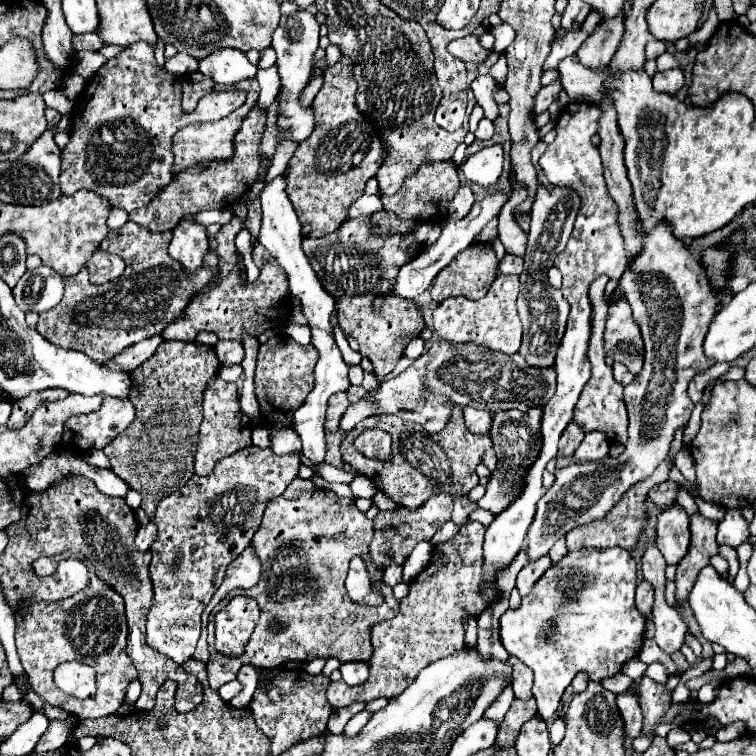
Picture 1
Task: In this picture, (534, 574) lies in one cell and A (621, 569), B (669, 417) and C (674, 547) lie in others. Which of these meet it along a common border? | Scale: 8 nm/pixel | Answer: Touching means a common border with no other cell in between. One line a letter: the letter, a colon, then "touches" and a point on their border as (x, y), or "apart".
A: touches (536, 580)
B: touches (539, 557)
C: apart

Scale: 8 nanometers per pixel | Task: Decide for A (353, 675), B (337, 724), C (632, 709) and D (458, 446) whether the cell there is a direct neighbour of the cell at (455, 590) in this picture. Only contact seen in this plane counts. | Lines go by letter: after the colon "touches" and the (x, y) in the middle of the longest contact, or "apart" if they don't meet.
A: touches (359, 683)
B: touches (349, 705)
C: apart
D: touches (460, 492)

